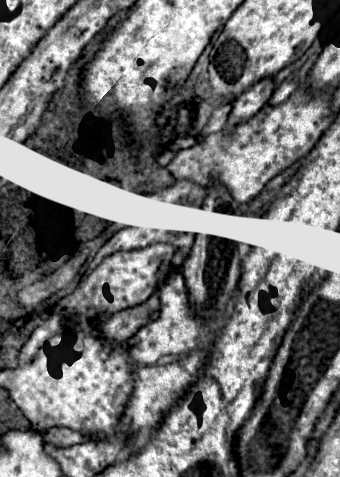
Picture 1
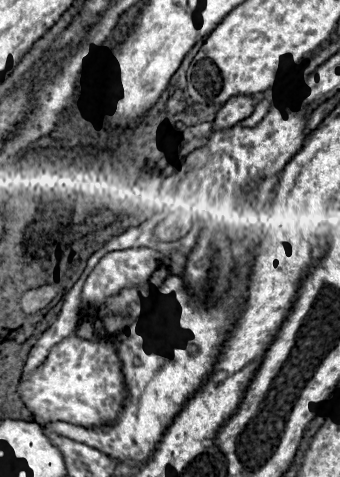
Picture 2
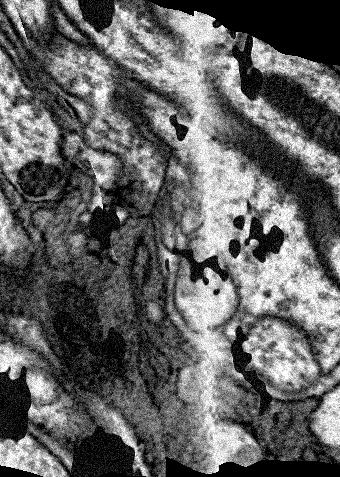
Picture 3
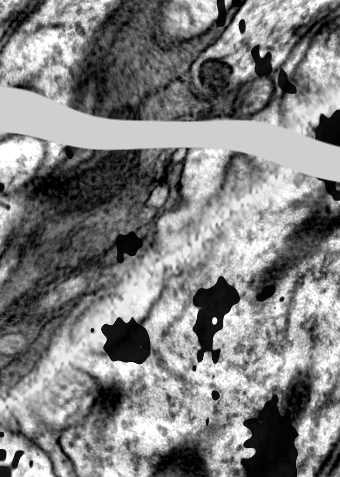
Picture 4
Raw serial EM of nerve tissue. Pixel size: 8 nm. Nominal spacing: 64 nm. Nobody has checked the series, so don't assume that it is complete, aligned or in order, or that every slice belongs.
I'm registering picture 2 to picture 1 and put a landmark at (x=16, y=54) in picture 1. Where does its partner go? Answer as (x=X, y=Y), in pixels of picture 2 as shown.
(x=25, y=54)

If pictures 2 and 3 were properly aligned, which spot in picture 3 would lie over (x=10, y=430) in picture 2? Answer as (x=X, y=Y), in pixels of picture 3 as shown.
(x=328, y=420)

